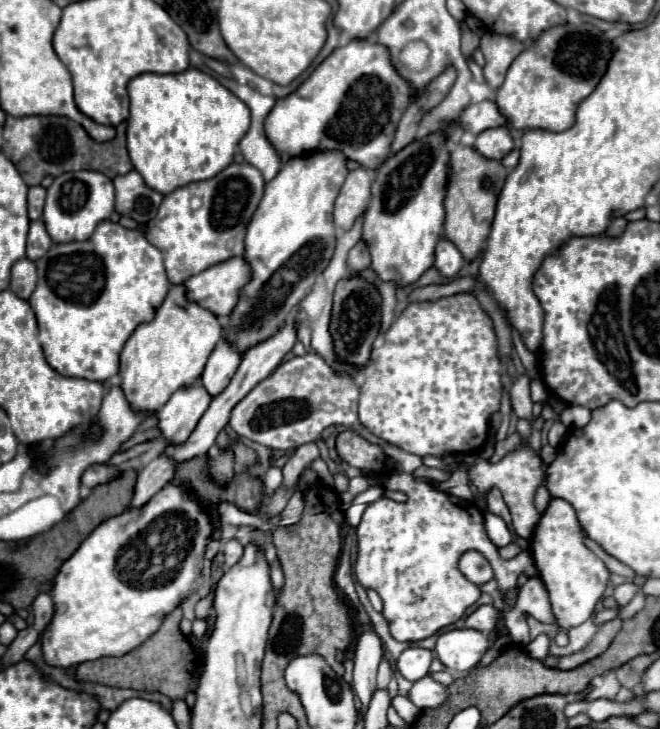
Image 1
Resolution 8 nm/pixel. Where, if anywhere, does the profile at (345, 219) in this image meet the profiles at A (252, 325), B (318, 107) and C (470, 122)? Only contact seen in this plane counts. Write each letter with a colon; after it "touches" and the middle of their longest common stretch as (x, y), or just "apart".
A: touches (334, 202)
B: touches (367, 168)
C: apart

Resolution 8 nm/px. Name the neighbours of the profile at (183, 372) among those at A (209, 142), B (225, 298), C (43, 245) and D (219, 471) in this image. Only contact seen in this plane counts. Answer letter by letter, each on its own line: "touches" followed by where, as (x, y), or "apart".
A: apart
B: touches (199, 303)
C: apart
D: apart

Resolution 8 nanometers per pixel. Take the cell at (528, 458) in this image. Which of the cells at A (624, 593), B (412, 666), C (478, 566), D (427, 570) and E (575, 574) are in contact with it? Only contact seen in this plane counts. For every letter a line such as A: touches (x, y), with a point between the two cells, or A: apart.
A: apart
B: apart
C: apart
D: touches (477, 505)
E: touches (535, 527)

